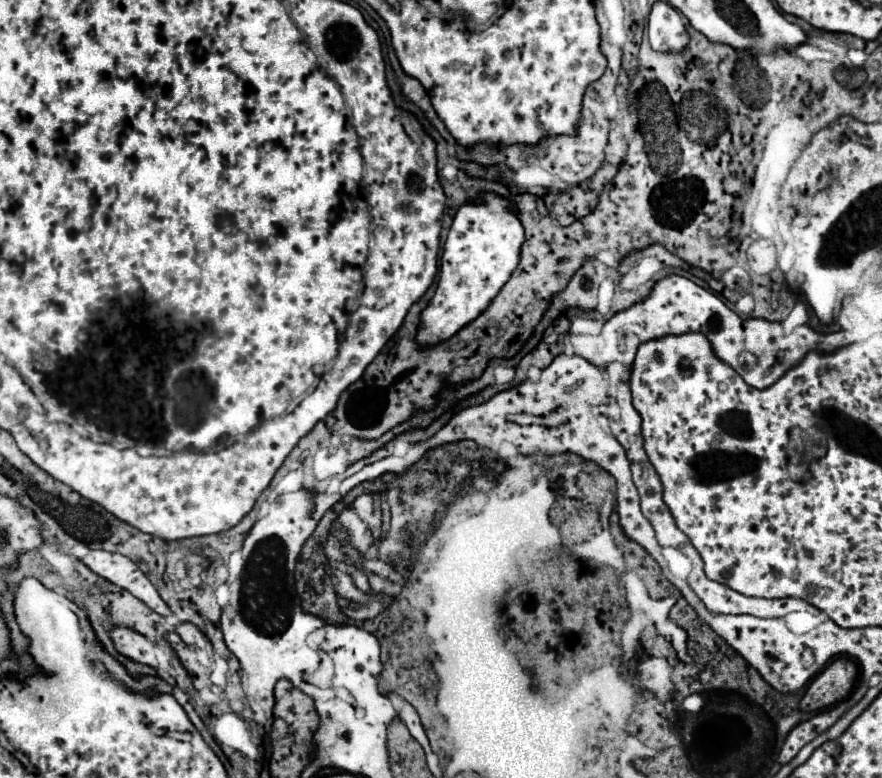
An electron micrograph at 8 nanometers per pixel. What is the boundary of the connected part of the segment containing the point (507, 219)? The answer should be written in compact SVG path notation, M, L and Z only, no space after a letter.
M486 194L484 204L462 206L450 226L440 258L438 288L422 312L422 324L416 340L422 346L436 344L480 316L518 266L522 242L524 230L508 200L498 198L496 194Z

